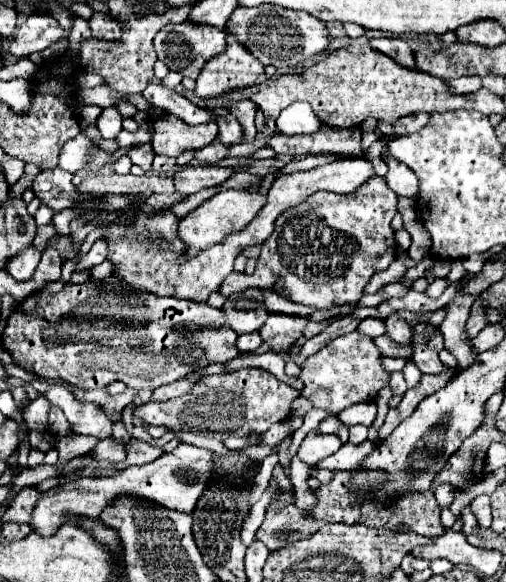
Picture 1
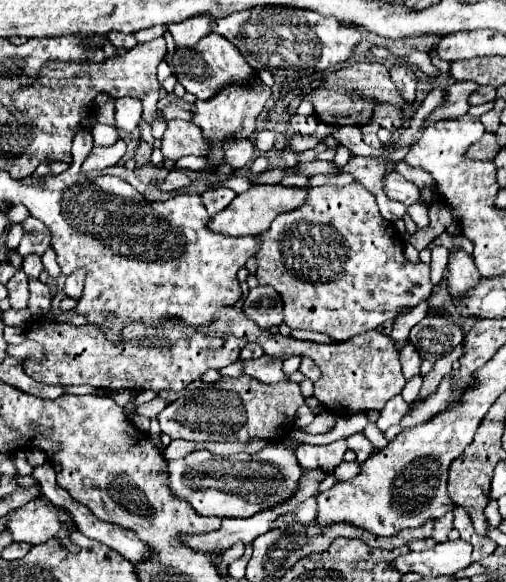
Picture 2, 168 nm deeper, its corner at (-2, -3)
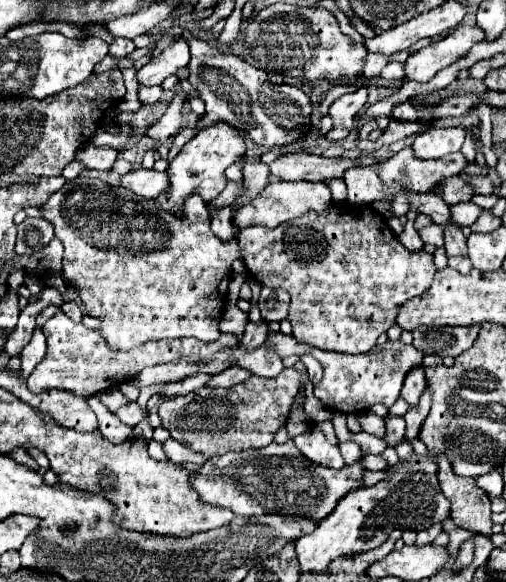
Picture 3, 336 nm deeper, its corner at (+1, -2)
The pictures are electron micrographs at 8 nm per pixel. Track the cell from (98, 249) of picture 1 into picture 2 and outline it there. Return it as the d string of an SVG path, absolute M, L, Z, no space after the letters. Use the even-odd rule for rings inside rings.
M74 272L74 276L66 278L64 294L68 298L74 298L74 300L78 300L82 296L82 272Z

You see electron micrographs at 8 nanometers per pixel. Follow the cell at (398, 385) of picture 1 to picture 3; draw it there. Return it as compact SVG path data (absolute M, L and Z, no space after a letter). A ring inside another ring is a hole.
M387 415L385 417L385 429L387 429L387 445L389 447L393 447L393 445L397 445L399 441L405 439L405 423L403 423L403 417Z

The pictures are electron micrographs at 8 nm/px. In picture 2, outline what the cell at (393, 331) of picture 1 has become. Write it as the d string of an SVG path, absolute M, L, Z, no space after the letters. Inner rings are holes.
M412 344L404 346L402 352L400 352L400 360L402 360L402 374L406 380L414 378L414 376L420 376L420 364L422 364L422 358L418 356L416 348Z

